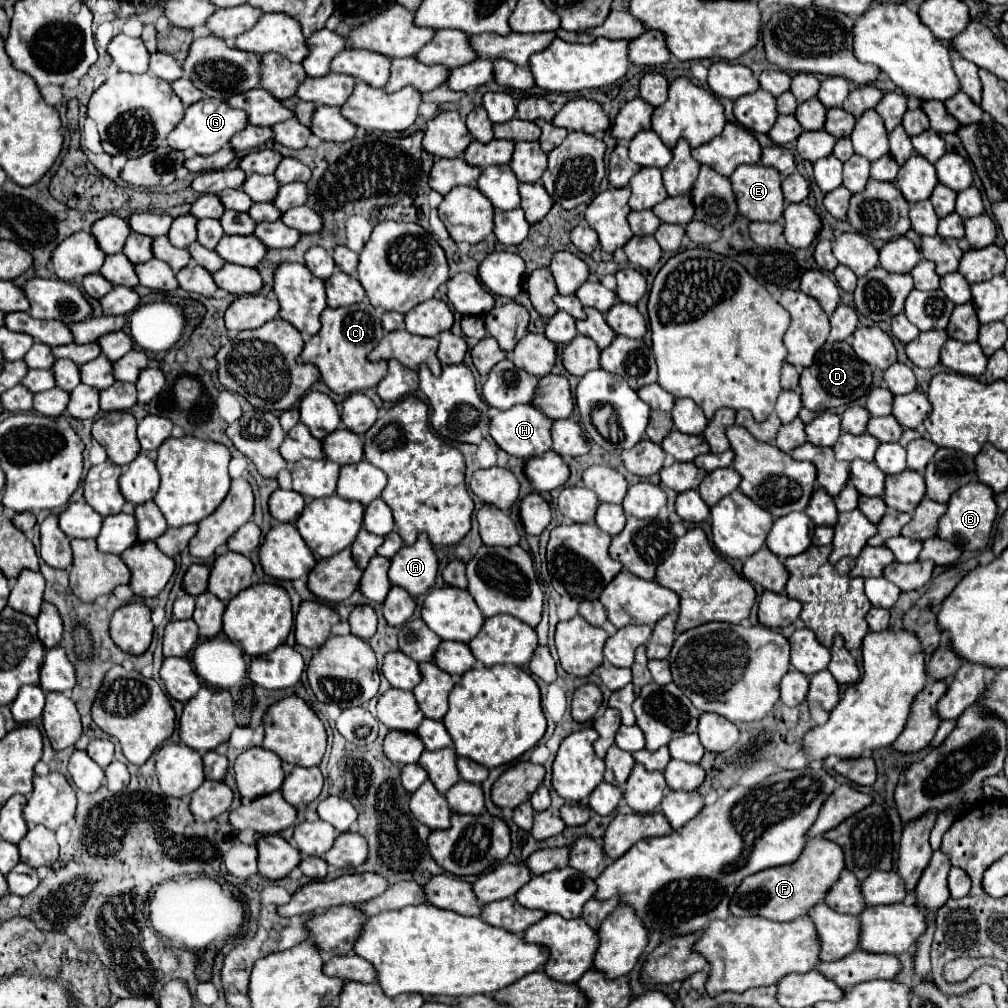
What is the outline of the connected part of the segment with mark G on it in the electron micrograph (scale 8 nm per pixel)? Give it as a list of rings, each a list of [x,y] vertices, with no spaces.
[[[204,97],[186,109],[184,119],[176,125],[176,129],[168,135],[166,141],[172,149],[180,149],[180,151],[194,149],[198,155],[212,155],[212,153],[220,151],[222,147],[230,145],[230,139],[238,131],[242,131],[246,125],[248,125],[248,119],[246,119],[244,111],[230,107],[224,99]]]

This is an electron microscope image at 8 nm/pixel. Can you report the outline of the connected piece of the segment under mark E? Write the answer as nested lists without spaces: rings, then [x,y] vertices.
[[[740,165],[730,177],[738,213],[750,221],[780,221],[784,211],[780,175],[774,167]]]

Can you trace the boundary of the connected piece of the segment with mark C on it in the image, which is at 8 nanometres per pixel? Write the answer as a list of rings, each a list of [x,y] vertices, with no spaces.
[[[366,303],[324,309],[322,329],[310,337],[304,345],[304,351],[298,355],[298,363],[312,363],[320,369],[322,381],[338,395],[350,395],[364,389],[374,389],[386,375],[386,363],[370,363],[368,353],[380,343],[384,329],[376,315],[376,309]]]

